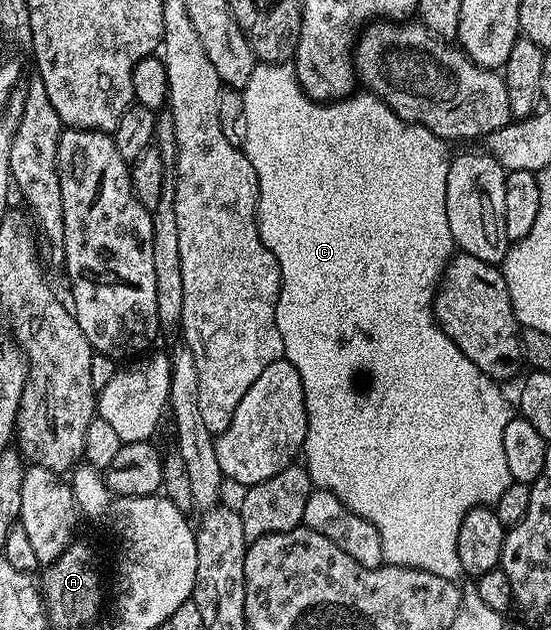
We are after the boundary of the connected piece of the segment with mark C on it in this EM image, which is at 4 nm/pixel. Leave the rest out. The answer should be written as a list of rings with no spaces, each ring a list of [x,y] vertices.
[[[259,62],[253,68],[253,76],[249,76],[247,83],[242,86],[241,93],[243,95],[241,149],[243,153],[247,155],[249,164],[253,164],[253,172],[259,181],[259,203],[257,204],[257,212],[255,213],[255,217],[259,220],[259,235],[265,244],[265,248],[269,248],[269,252],[273,252],[273,256],[279,262],[279,285],[281,287],[281,293],[279,303],[275,305],[277,332],[283,334],[283,358],[291,361],[293,368],[297,368],[297,372],[301,376],[303,391],[305,392],[305,404],[307,405],[307,438],[303,442],[301,454],[302,457],[307,457],[307,459],[305,459],[307,474],[318,489],[333,492],[333,496],[337,496],[342,500],[350,510],[357,512],[365,520],[369,520],[369,524],[373,524],[373,528],[377,530],[381,538],[384,563],[393,566],[408,566],[414,570],[433,572],[442,578],[458,579],[458,577],[463,574],[461,560],[457,560],[457,532],[459,531],[461,520],[470,510],[475,509],[476,506],[490,507],[499,499],[501,492],[505,492],[505,488],[509,488],[512,483],[509,464],[505,464],[505,426],[509,424],[509,420],[513,417],[513,402],[512,399],[510,402],[510,400],[495,387],[498,385],[496,385],[488,375],[483,374],[481,368],[477,368],[477,364],[473,364],[473,360],[469,360],[469,356],[465,356],[457,348],[457,344],[453,344],[453,340],[449,340],[449,336],[445,336],[445,332],[435,320],[433,303],[441,277],[439,238],[447,240],[450,239],[451,236],[449,232],[449,216],[445,212],[445,200],[443,197],[437,196],[437,192],[442,192],[447,186],[447,168],[449,165],[449,153],[447,154],[448,143],[444,141],[444,139],[437,137],[433,132],[429,132],[429,128],[416,126],[414,122],[407,122],[404,118],[399,118],[380,98],[375,97],[375,95],[370,92],[356,92],[349,98],[339,99],[338,102],[314,102],[301,88],[301,84],[295,75],[294,65],[292,65],[291,62]]]

